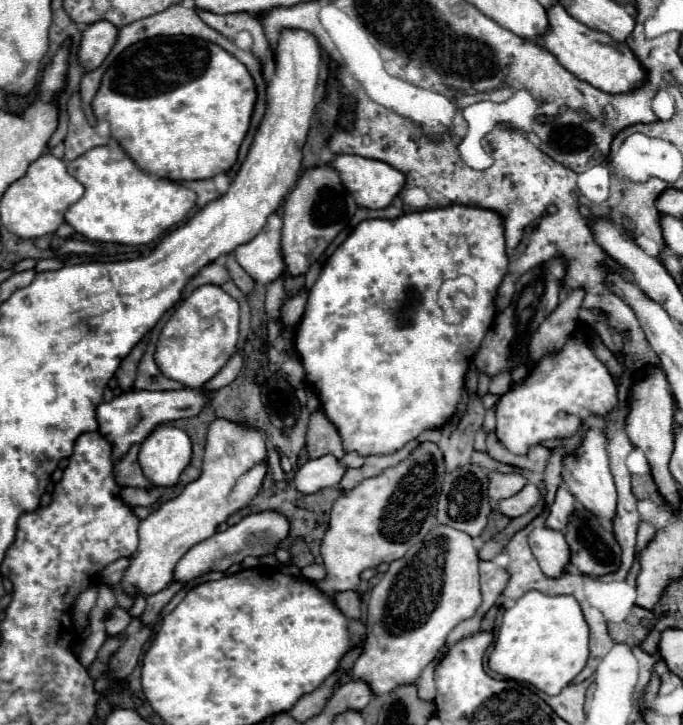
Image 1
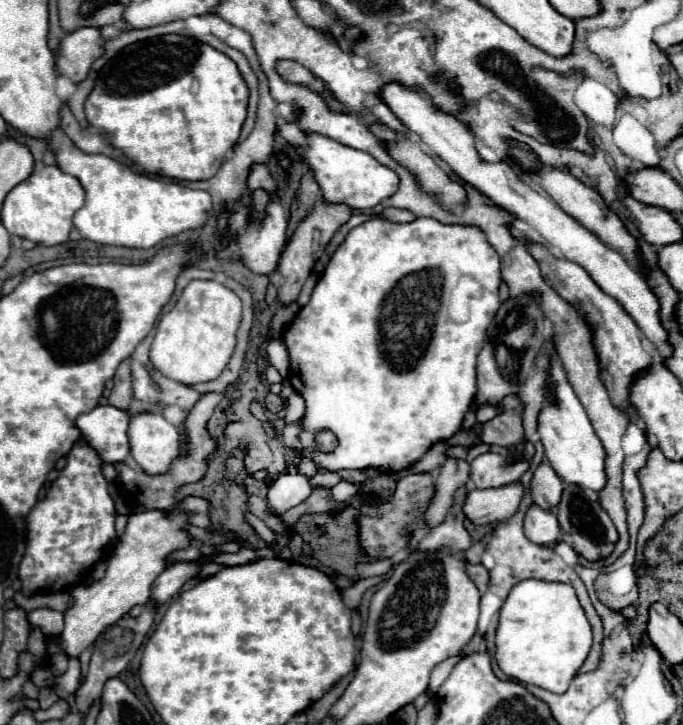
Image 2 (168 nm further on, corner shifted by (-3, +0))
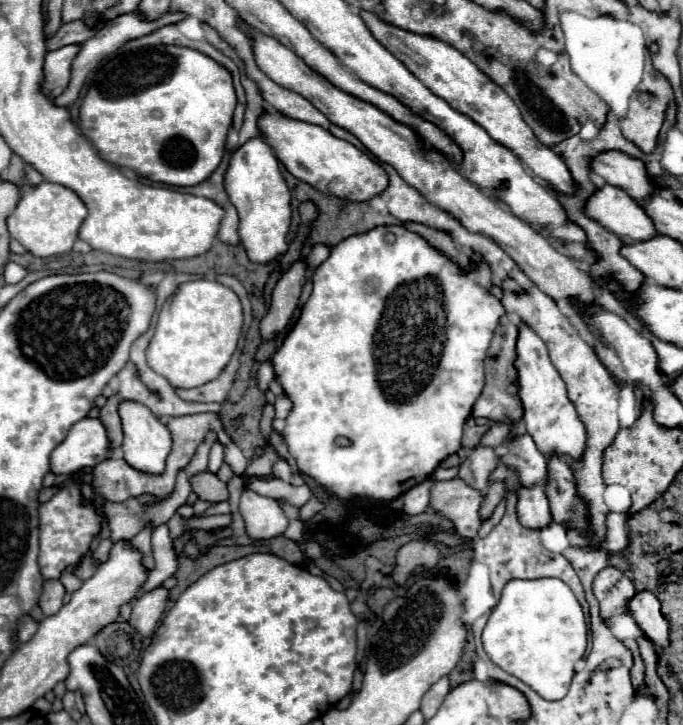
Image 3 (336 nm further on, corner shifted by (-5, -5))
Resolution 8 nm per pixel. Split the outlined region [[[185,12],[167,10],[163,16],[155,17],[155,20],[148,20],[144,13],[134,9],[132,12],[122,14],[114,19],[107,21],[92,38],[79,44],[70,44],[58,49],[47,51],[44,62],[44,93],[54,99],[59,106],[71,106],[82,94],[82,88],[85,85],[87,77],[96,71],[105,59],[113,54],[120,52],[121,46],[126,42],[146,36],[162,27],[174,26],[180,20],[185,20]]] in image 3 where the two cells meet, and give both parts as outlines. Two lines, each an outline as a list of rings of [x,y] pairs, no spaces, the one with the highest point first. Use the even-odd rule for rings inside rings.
[[[134,9],[132,12],[110,19],[110,21],[107,21],[106,24],[104,24],[104,26],[102,26],[102,28],[100,28],[94,36],[92,36],[92,38],[81,43],[82,48],[80,48],[80,52],[77,54],[76,59],[72,64],[71,77],[68,87],[66,87],[66,90],[64,90],[58,98],[54,99],[54,102],[59,104],[59,106],[69,107],[73,105],[79,95],[82,94],[81,89],[84,87],[87,77],[89,77],[91,73],[94,73],[97,67],[99,67],[105,59],[120,52],[121,46],[124,46],[126,42],[134,40],[135,38],[146,36],[147,34],[159,30],[159,28],[174,26],[176,23],[180,22],[180,20],[185,20],[186,17],[187,15],[185,12],[172,11],[172,9],[169,9],[166,13],[163,13],[163,16],[155,17],[155,20],[148,20],[144,17],[143,12]]]
[[[70,44],[47,51],[44,62],[44,93],[58,98],[70,82],[71,68],[82,45]]]

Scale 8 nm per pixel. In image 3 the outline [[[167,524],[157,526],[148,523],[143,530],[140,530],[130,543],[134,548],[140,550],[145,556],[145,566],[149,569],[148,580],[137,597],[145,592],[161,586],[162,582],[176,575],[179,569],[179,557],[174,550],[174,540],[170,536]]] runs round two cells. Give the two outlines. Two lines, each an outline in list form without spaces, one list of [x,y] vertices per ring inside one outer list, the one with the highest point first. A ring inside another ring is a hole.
[[[148,523],[143,530],[140,530],[134,538],[130,539],[130,543],[133,544],[134,548],[140,550],[145,556],[145,566],[152,571],[154,569],[154,559],[152,557],[151,550],[151,538],[156,528],[156,525]]]
[[[167,524],[157,526],[151,538],[152,557],[154,559],[154,569],[149,571],[148,580],[137,597],[141,597],[145,592],[161,586],[162,582],[176,575],[179,569],[179,557],[174,550],[174,540],[170,536]]]

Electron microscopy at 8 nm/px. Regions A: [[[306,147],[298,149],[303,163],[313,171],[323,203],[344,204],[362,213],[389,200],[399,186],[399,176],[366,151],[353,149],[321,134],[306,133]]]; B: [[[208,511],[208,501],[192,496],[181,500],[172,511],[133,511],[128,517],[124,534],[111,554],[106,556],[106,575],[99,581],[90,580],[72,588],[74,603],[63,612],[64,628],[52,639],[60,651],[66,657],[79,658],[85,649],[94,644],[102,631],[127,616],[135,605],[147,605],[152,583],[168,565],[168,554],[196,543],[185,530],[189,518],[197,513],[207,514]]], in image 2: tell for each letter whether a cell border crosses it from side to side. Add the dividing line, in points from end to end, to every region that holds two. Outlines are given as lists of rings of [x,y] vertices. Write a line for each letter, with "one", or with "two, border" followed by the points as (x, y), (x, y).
A: one
B: one

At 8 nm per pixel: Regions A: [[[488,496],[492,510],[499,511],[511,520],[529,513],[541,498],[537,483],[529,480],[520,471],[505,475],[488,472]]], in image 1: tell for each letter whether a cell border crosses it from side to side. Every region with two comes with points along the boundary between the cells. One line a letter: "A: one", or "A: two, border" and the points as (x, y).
A: two, border (529, 481), (515, 494), (492, 502)

